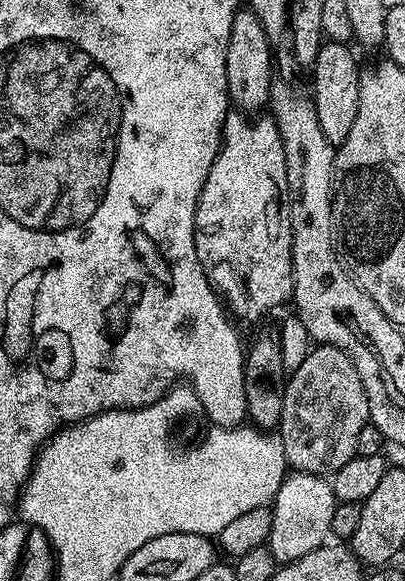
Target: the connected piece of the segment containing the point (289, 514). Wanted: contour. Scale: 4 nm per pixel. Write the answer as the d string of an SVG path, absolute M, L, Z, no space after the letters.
M304 473L290 474L271 504L273 520L267 546L278 564L294 563L299 557L322 546L328 540L325 538L330 538L331 513L335 513L337 505L333 484L328 478Z

